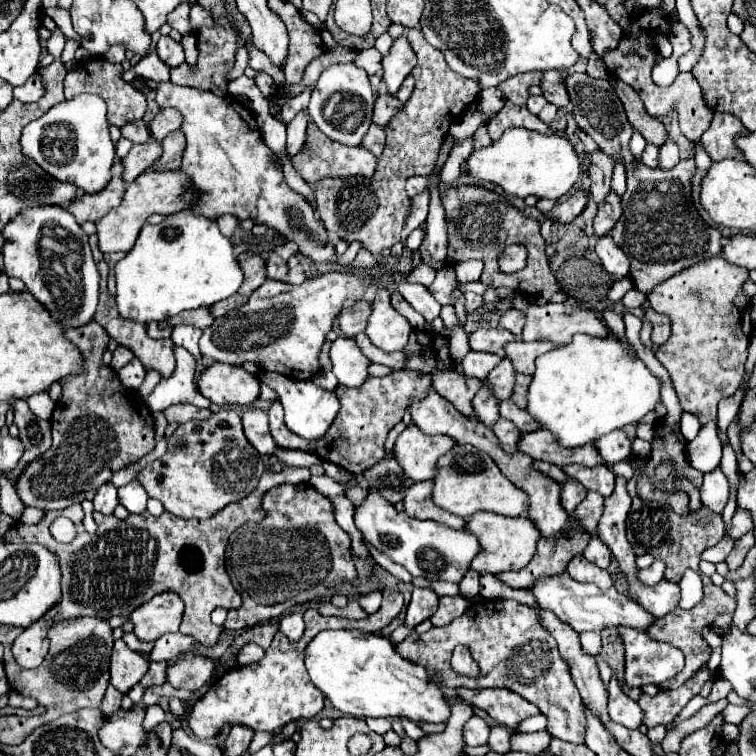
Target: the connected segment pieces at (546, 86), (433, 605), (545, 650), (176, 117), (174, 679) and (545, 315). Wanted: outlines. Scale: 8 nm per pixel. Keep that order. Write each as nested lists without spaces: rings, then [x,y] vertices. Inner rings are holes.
[[[544,72],[542,82],[540,82],[542,94],[548,102],[564,108],[570,100],[568,100],[568,90],[564,88],[564,80],[560,76],[560,72]]]
[[[414,588],[412,600],[406,610],[406,626],[416,626],[430,618],[438,608],[438,594],[428,588]]]
[[[514,600],[478,602],[468,612],[456,618],[450,626],[432,626],[426,634],[410,634],[396,646],[396,652],[412,664],[426,668],[428,678],[440,686],[450,688],[508,688],[522,698],[530,700],[548,718],[548,732],[560,740],[584,744],[584,712],[582,700],[576,692],[568,664],[558,654],[556,640],[540,626],[538,614]],[[456,644],[470,648],[474,660],[480,664],[478,678],[466,678],[450,668],[450,656]]]
[[[164,108],[164,110],[160,110],[160,112],[156,114],[156,118],[148,124],[148,128],[150,128],[152,138],[154,138],[156,142],[162,142],[170,132],[178,130],[180,124],[182,124],[180,112],[174,110],[174,108]]]
[[[182,656],[168,670],[168,682],[180,690],[198,690],[202,688],[214,672],[214,660],[204,656]]]
[[[524,304],[524,312],[526,312],[526,326],[524,326],[524,332],[522,332],[522,340],[524,342],[536,342],[536,340],[548,340],[548,342],[554,342],[558,346],[564,346],[572,340],[574,334],[582,332],[582,334],[588,334],[588,336],[596,336],[596,338],[604,338],[608,336],[608,328],[604,326],[604,322],[592,312],[592,310],[586,310],[582,308],[580,304],[544,304],[544,306],[538,306],[538,304]]]

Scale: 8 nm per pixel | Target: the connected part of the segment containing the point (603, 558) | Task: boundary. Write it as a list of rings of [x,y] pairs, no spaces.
[[[592,536],[592,540],[588,542],[588,548],[584,548],[582,556],[600,568],[608,568],[608,564],[610,564],[610,550],[606,544],[602,544],[602,540],[598,540],[598,536]]]

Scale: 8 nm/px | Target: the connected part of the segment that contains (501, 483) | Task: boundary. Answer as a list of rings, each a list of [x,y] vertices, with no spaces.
[[[454,444],[452,450],[448,450],[444,456],[440,456],[440,460],[436,462],[436,476],[432,478],[434,490],[432,490],[432,500],[438,508],[452,512],[456,516],[462,516],[464,520],[468,520],[474,512],[494,512],[494,514],[502,514],[502,516],[522,516],[528,510],[528,498],[526,494],[516,488],[496,466],[496,462],[464,444]]]

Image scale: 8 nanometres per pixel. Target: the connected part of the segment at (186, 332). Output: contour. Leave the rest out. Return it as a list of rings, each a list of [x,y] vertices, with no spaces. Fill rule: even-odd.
[[[176,326],[172,330],[172,342],[176,346],[182,346],[186,348],[198,362],[198,368],[202,368],[202,354],[198,350],[198,340],[202,336],[202,330],[200,328],[194,328],[194,326]]]

